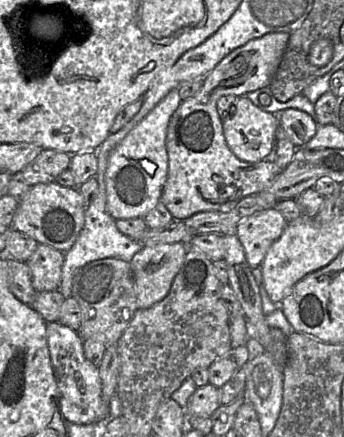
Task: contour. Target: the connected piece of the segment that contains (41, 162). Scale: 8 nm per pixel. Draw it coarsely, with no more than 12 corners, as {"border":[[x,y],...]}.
{"border":[[43,149],[21,172],[30,186],[55,182],[71,155]]}

